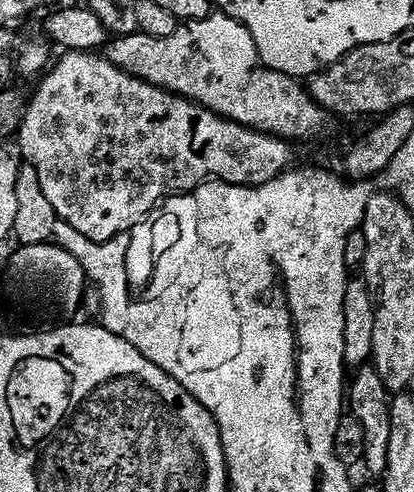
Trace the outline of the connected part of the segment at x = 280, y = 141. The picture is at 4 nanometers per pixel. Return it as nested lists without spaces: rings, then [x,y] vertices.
[[[68,52],[63,57],[64,59],[57,66],[55,63],[37,81],[41,82],[37,84],[32,99],[30,97],[27,99],[20,119],[18,139],[20,138],[20,150],[24,153],[23,161],[32,166],[34,172],[38,172],[42,192],[46,192],[46,200],[50,200],[57,219],[66,224],[71,224],[77,232],[82,232],[82,236],[86,236],[86,240],[105,243],[112,238],[127,235],[127,230],[129,232],[135,231],[139,222],[144,221],[165,198],[174,194],[191,192],[197,186],[209,180],[229,182],[235,186],[261,186],[272,178],[283,174],[285,170],[293,165],[293,147],[285,142],[283,138],[275,138],[272,134],[263,134],[257,130],[251,130],[242,124],[232,122],[229,118],[219,118],[213,110],[208,110],[205,106],[191,102],[188,98],[182,98],[170,90],[160,90],[140,78],[130,76],[124,70],[119,70],[117,66],[110,64],[107,57],[101,56],[99,53]]]

